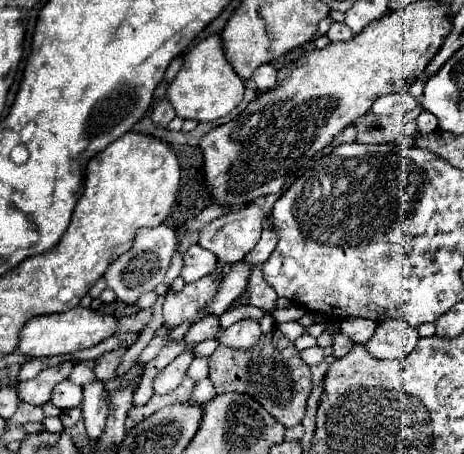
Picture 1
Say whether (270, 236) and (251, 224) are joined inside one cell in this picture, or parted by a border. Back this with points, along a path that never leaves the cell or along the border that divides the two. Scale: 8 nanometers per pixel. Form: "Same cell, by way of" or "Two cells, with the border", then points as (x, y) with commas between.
Two cells, with the border (242, 259), (242, 257), (245, 256), (246, 253), (252, 251), (254, 245), (257, 244), (259, 238), (261, 238), (262, 229), (264, 229)

